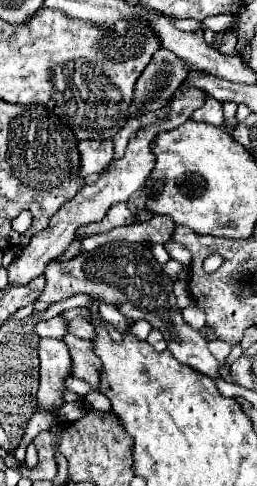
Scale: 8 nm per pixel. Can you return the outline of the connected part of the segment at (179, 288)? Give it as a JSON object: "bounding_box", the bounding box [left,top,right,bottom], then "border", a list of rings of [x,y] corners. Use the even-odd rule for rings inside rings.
{"bounding_box":[174,281,192,309],"border":[[[176,281],[176,283],[174,283],[174,295],[176,295],[176,299],[178,299],[178,307],[180,307],[180,309],[184,309],[184,307],[188,307],[188,305],[192,303],[192,295],[190,295],[190,291],[188,291],[186,281]]]}

